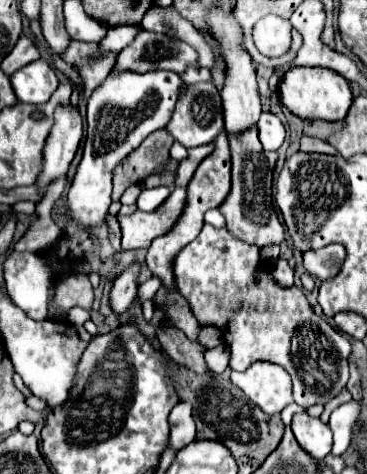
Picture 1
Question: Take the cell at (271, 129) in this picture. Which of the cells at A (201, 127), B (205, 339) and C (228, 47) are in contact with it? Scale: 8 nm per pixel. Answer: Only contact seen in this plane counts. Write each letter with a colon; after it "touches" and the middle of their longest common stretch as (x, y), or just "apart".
A: apart
B: apart
C: touches (259, 117)

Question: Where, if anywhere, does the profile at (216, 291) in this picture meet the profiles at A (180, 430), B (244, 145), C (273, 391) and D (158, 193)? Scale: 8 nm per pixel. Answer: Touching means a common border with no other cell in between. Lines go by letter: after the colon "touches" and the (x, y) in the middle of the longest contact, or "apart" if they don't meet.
A: apart
B: touches (240, 239)
C: touches (276, 364)
D: apart

